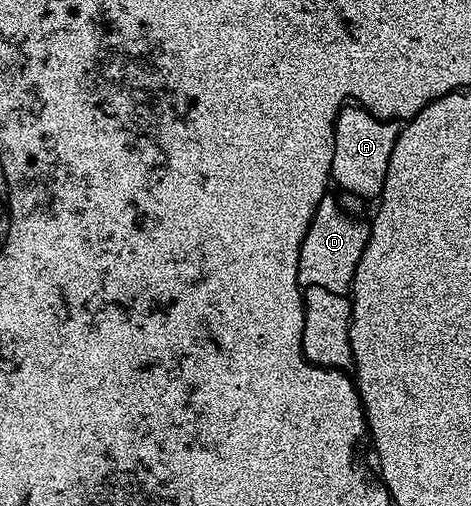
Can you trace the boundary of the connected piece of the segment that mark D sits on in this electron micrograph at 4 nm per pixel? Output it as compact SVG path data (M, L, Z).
M331 195L324 196L299 245L297 275L300 286L325 287L325 291L346 294L355 284L357 263L361 263L359 249L365 247L363 241L368 236L369 231L364 222L346 217Z

